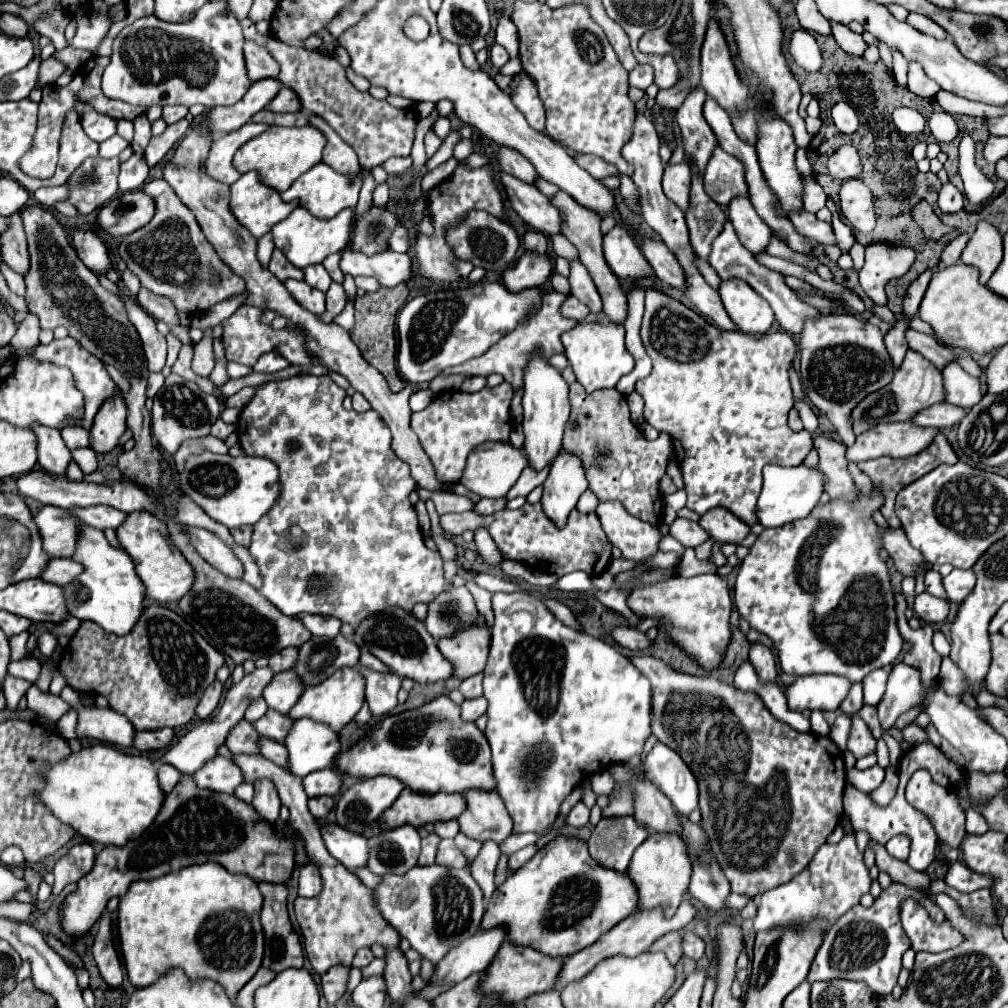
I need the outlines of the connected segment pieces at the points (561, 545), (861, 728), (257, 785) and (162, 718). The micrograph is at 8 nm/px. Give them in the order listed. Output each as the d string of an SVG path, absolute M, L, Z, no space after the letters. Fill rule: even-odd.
M528 502L518 510L504 508L496 514L490 514L490 516L478 516L476 522L474 522L474 512L466 512L466 518L468 518L466 520L468 526L462 528L462 532L464 530L474 532L476 526L486 528L490 532L492 540L498 544L504 558L520 560L530 570L542 570L542 572L556 574L556 576L564 576L564 574L574 572L574 570L584 570L590 576L596 576L598 572L602 574L610 564L612 544L604 536L604 530L600 528L600 522L596 520L594 512L580 514L574 508L568 516L568 524L564 524L562 528L558 528L544 514L540 504L528 504ZM598 564L600 564L600 570L598 570Z
M852 716L852 728L850 728L846 750L852 752L854 758L862 758L862 756L874 752L874 748L876 748L876 740L872 738L864 720L860 716Z
M256 780L254 782L254 800L252 806L256 812L268 820L270 824L276 824L278 812L280 812L280 798L276 792L276 786L270 780Z
M148 604L126 636L106 634L98 624L82 622L58 666L76 692L106 696L110 706L128 716L138 730L160 730L182 728L192 720L196 704L224 662L226 658L180 614Z

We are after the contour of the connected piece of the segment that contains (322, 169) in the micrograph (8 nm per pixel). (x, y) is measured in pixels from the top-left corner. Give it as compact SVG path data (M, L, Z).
M320 162L308 174L302 174L286 192L280 194L280 198L284 202L292 202L292 200L298 198L300 206L304 206L312 216L328 220L328 218L334 218L344 208L356 208L356 204L358 204L358 192L360 192L364 176L366 176L364 172L360 176L354 176L354 178L340 176L338 172L332 172L332 168L328 168L324 162Z

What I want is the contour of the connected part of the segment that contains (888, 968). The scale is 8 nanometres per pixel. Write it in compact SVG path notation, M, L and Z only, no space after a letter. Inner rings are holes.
M892 882L888 888L882 890L882 894L876 898L876 902L870 908L862 908L860 904L854 906L846 916L842 916L832 928L828 928L822 946L816 952L816 958L812 962L808 982L818 980L834 980L834 978L846 978L846 980L860 980L866 982L878 996L886 996L892 992L898 980L898 972L902 968L902 954L910 948L908 936L902 930L900 924L900 902L904 898L916 898L922 906L926 906L930 918L936 924L942 924L946 920L940 906L928 896L922 888L910 888L900 882Z

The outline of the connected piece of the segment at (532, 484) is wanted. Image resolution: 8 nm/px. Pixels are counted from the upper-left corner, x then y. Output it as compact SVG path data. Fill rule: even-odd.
M526 464L526 468L520 474L520 478L510 488L510 492L506 494L506 498L510 500L510 498L516 498L516 496L528 496L530 490L534 490L536 486L540 486L546 480L546 476L548 476L548 468L534 472L534 468L530 464Z

